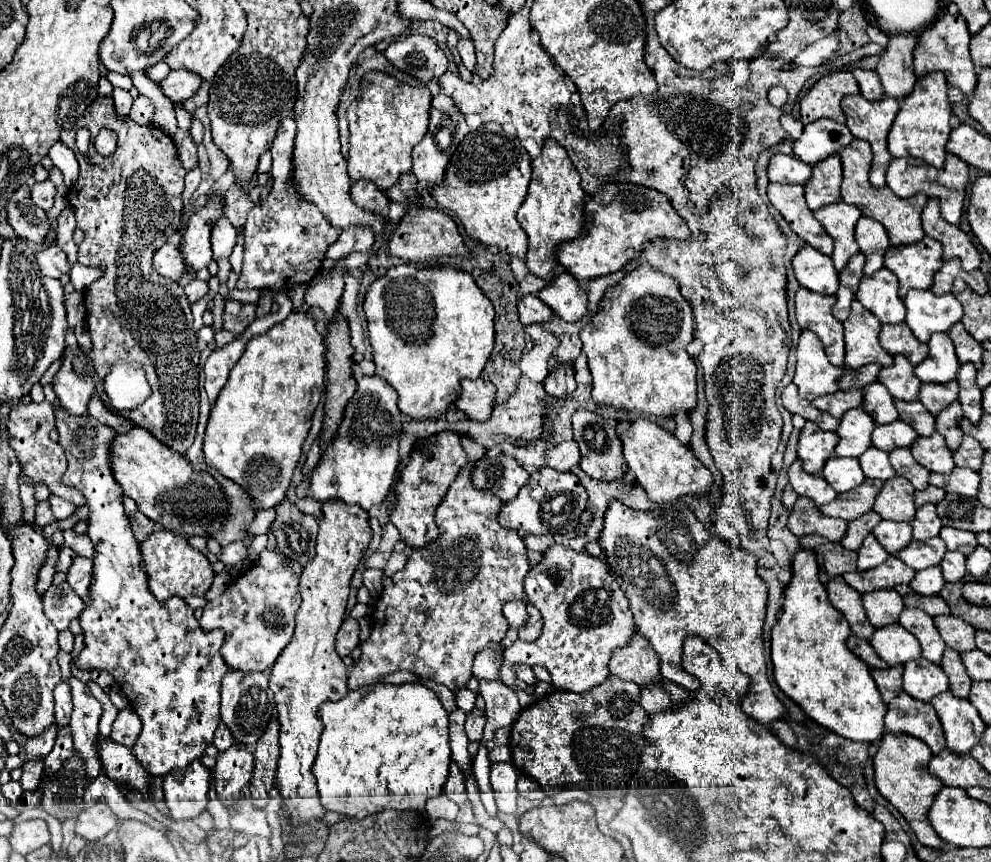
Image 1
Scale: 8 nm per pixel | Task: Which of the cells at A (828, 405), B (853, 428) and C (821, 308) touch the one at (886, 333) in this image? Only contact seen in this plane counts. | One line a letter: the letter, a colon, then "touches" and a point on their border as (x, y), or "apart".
A: apart
B: apart
C: apart

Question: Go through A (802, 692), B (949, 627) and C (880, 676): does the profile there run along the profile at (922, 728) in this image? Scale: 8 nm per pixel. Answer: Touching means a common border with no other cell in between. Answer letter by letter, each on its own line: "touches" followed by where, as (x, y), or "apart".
A: touches (884, 717)
B: apart
C: touches (895, 696)

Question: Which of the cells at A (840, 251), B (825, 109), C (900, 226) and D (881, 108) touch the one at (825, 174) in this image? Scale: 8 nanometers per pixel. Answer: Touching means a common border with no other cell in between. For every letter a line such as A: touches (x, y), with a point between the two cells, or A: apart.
A: touches (826, 205)
B: apart
C: touches (842, 175)
D: apart

